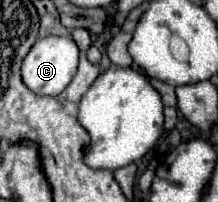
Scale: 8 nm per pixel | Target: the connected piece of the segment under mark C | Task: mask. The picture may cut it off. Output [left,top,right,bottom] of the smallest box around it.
[22,36,78,96]

